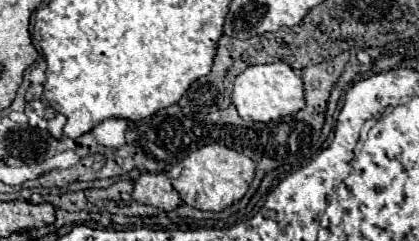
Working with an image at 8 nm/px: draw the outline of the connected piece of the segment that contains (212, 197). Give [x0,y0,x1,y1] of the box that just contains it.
[173,144,255,212]

